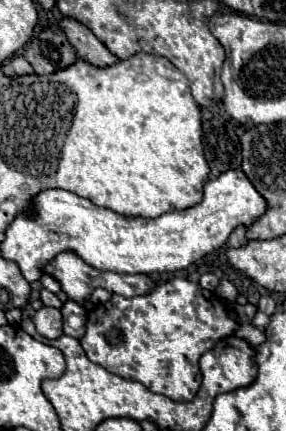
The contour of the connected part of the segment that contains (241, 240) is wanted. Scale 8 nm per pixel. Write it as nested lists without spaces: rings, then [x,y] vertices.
[[[236,226],[236,230],[232,230],[232,234],[230,234],[230,238],[228,238],[228,246],[230,248],[240,248],[240,246],[244,246],[248,242],[248,238],[246,238],[246,228],[244,226]]]

